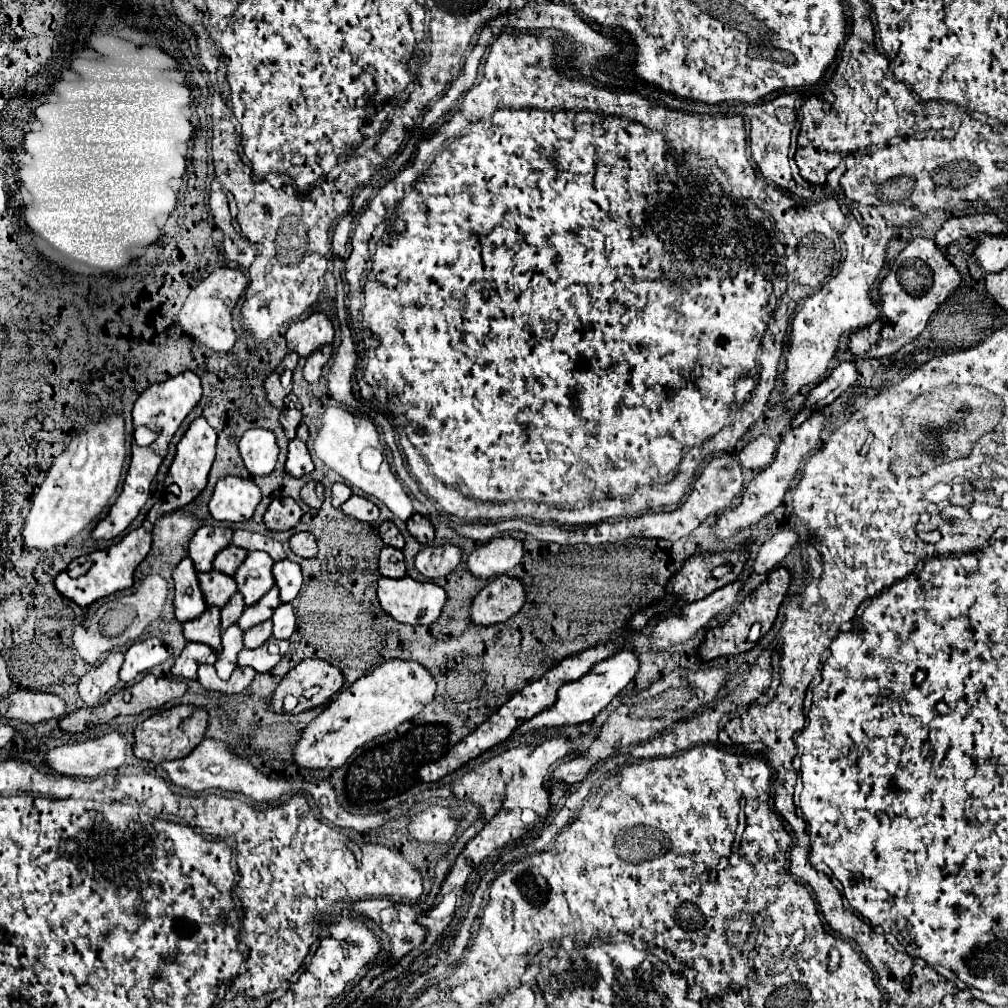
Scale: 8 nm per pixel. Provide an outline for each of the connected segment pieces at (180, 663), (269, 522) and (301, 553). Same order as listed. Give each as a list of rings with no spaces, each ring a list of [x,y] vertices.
[[[186,643],[184,651],[172,665],[172,675],[196,679],[196,669],[200,665],[214,665],[214,661],[216,661],[216,651],[212,651],[208,645]]]
[[[290,497],[272,499],[268,511],[264,513],[264,523],[268,531],[288,531],[292,529],[302,517],[302,509]]]
[[[294,533],[290,537],[290,549],[298,557],[316,557],[316,539],[312,533]]]

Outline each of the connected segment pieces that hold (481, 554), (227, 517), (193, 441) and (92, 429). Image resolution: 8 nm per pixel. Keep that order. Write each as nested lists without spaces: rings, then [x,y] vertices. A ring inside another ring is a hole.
[[[496,537],[470,553],[466,569],[476,579],[490,579],[492,575],[504,575],[516,567],[524,557],[524,547],[512,537]]]
[[[224,477],[216,483],[208,503],[210,515],[218,521],[246,521],[260,503],[260,489],[254,481],[242,477]]]
[[[204,417],[194,419],[190,423],[188,431],[184,433],[184,437],[180,439],[176,459],[172,461],[170,471],[168,471],[168,479],[178,487],[178,491],[168,491],[168,495],[164,499],[164,501],[168,501],[168,505],[162,505],[164,513],[170,513],[178,507],[188,505],[204,491],[204,487],[208,483],[208,471],[210,471],[212,461],[214,461],[214,451],[216,451],[216,431],[206,423]]]
[[[108,417],[100,423],[88,423],[80,433],[74,433],[68,449],[54,459],[48,477],[32,501],[32,509],[22,529],[24,543],[30,549],[46,551],[66,545],[72,537],[84,531],[106,509],[116,493],[124,457],[126,447],[122,417]]]

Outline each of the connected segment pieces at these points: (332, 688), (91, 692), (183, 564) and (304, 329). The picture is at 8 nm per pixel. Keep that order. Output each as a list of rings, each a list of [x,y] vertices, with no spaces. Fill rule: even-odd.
[[[304,659],[294,669],[290,669],[286,673],[286,677],[280,681],[280,685],[274,689],[274,693],[270,695],[270,709],[274,713],[280,713],[282,699],[286,695],[294,695],[300,701],[294,709],[294,715],[308,711],[308,709],[314,709],[314,707],[320,707],[326,701],[330,701],[340,691],[342,685],[344,685],[344,677],[336,667],[332,667],[330,663],[326,663],[322,659]],[[312,685],[318,685],[320,691],[308,701],[302,699],[300,697],[302,691]]]
[[[114,651],[100,665],[96,665],[94,669],[90,669],[86,675],[80,677],[80,681],[78,681],[78,693],[80,693],[82,701],[88,707],[100,705],[100,701],[120,681],[118,679],[118,671],[122,667],[122,661],[124,661],[124,653]]]
[[[186,557],[180,561],[180,565],[172,571],[174,579],[174,617],[176,621],[192,621],[200,617],[200,613],[206,609],[206,601],[202,599],[200,585],[196,579],[194,563]]]
[[[312,313],[310,317],[296,321],[286,331],[288,349],[300,357],[308,357],[314,349],[330,345],[334,339],[334,327],[324,313]]]

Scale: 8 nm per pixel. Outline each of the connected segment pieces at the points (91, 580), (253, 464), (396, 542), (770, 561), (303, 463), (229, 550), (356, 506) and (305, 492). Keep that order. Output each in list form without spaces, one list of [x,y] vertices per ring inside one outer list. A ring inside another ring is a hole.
[[[140,527],[140,529],[132,531],[132,533],[128,533],[120,543],[112,545],[110,549],[94,551],[94,553],[90,553],[86,557],[80,557],[76,561],[78,565],[84,563],[84,561],[90,561],[90,569],[86,571],[86,575],[80,575],[80,577],[72,579],[72,577],[68,577],[66,571],[62,571],[56,577],[56,589],[60,591],[60,595],[68,597],[70,601],[74,601],[80,607],[88,607],[90,603],[94,603],[100,597],[108,597],[108,595],[112,595],[112,593],[116,593],[120,589],[128,589],[134,583],[136,567],[144,561],[144,557],[150,551],[150,543],[152,543],[150,541],[150,529]]]
[[[248,429],[238,443],[242,461],[250,475],[268,475],[272,473],[278,459],[276,437],[268,429]]]
[[[384,521],[384,523],[380,523],[378,533],[380,533],[384,545],[390,545],[390,547],[394,547],[394,549],[402,549],[402,547],[404,547],[404,539],[402,539],[400,531],[396,529],[396,525],[394,525],[392,521]]]
[[[780,531],[776,535],[772,535],[768,541],[764,541],[764,545],[760,547],[752,569],[758,575],[768,575],[794,547],[794,543],[798,541],[798,533],[796,531]]]
[[[300,423],[298,431],[296,431],[296,437],[288,443],[288,459],[286,459],[284,471],[290,477],[298,479],[298,477],[310,475],[314,471],[312,459],[310,459],[308,449],[306,449],[306,439],[308,439],[308,427],[304,423]]]
[[[228,545],[226,549],[222,549],[222,551],[218,553],[218,557],[216,557],[216,561],[214,561],[214,569],[220,571],[220,573],[224,573],[224,575],[234,577],[236,569],[242,565],[242,561],[244,561],[246,555],[248,555],[248,553],[246,553],[244,549],[240,549],[240,547],[236,547],[236,545]]]
[[[352,495],[344,505],[342,505],[342,511],[348,515],[348,517],[354,517],[358,521],[376,521],[378,519],[378,507],[366,499],[366,497],[358,497],[358,495]]]
[[[310,481],[302,487],[302,493],[300,493],[302,501],[312,507],[312,509],[320,509],[322,501],[324,501],[324,487],[322,483],[316,483],[316,481]]]

